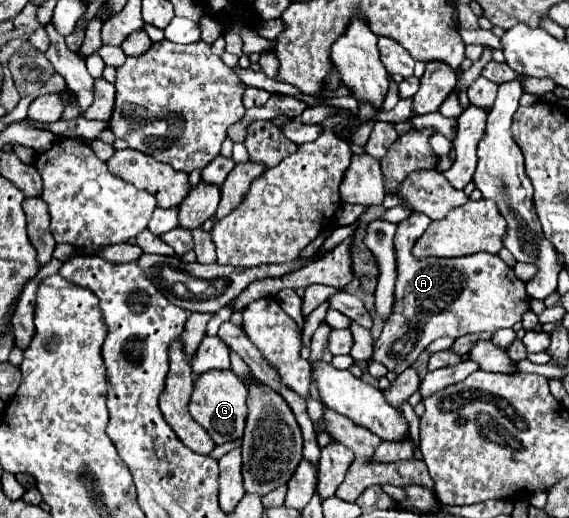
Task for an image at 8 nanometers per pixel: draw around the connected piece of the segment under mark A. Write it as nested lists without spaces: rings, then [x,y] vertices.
[[[413,211],[411,217],[397,225],[395,233],[395,311],[385,321],[381,337],[375,341],[373,361],[383,363],[389,371],[403,373],[413,361],[439,337],[461,337],[481,331],[513,327],[529,309],[525,285],[499,255],[475,253],[455,259],[415,259],[411,249],[425,233],[431,219]]]

